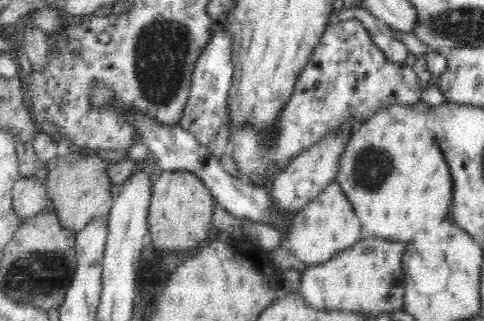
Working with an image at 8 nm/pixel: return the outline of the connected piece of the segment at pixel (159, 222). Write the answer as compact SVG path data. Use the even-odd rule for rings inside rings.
M160 171L154 179L150 201L149 233L158 249L198 249L198 244L214 230L212 213L215 198L204 182L192 172Z

